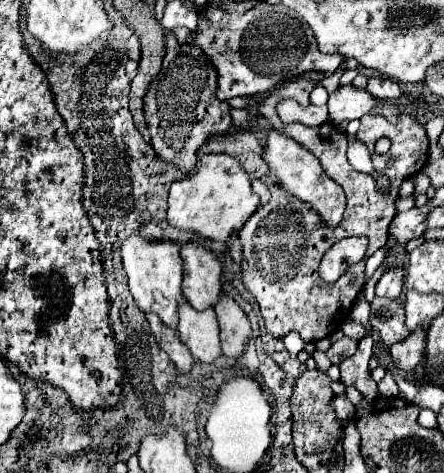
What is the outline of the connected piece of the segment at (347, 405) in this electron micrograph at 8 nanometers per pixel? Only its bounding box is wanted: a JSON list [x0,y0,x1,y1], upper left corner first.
[331,394,355,422]

